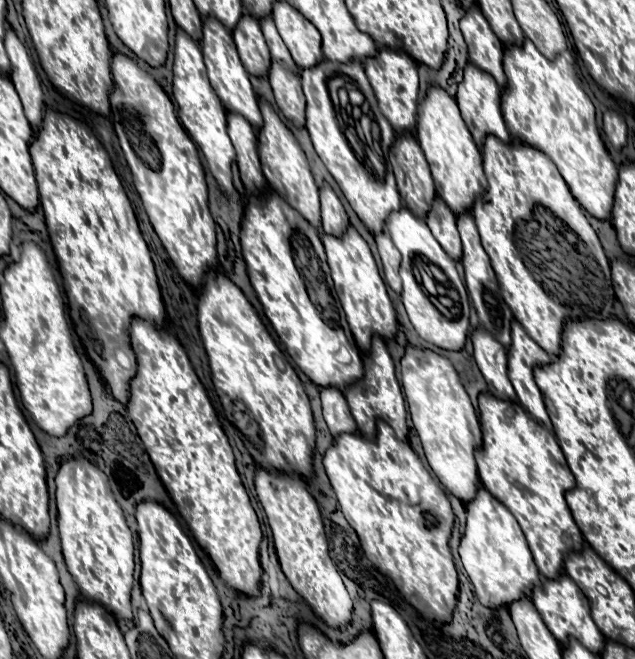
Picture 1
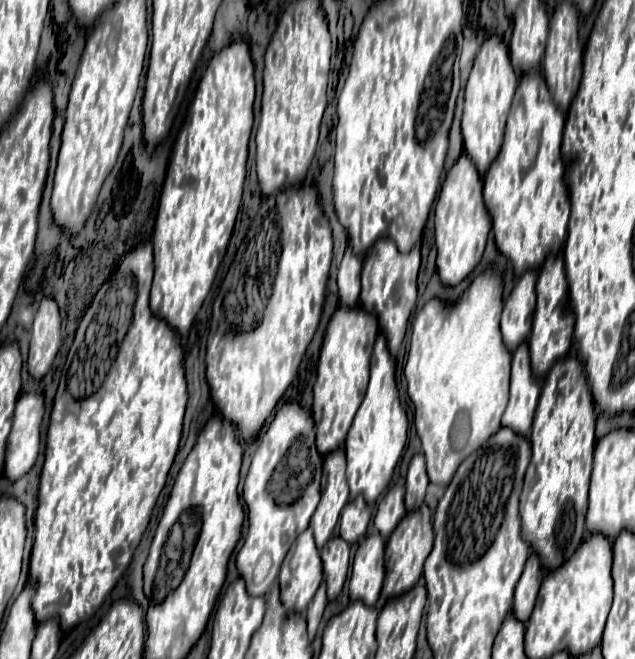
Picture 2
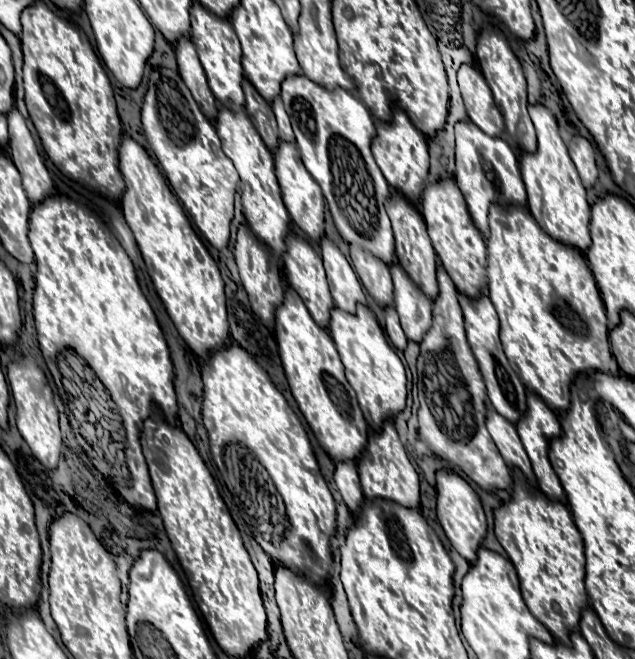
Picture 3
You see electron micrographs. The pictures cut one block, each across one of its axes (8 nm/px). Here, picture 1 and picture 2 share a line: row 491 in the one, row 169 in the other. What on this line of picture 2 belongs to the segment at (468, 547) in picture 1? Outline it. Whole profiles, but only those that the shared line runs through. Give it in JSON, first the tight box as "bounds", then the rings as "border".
{"bounds":[462,36,518,174],"border":[[[490,36],[472,66],[472,72],[464,90],[464,114],[462,114],[462,136],[464,136],[464,152],[474,160],[480,174],[492,164],[494,156],[498,156],[498,148],[502,146],[502,132],[506,124],[506,116],[512,104],[514,90],[518,86],[518,76],[510,64],[508,46],[500,36]]]}

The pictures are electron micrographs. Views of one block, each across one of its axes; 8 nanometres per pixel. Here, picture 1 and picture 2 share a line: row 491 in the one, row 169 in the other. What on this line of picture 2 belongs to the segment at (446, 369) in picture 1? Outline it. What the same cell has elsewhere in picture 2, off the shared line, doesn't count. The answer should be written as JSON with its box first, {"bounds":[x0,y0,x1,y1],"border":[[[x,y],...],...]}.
{"bounds":[434,152,492,286],"border":[[[462,152],[460,158],[452,164],[452,168],[446,172],[446,178],[442,182],[436,200],[434,228],[436,228],[436,250],[438,250],[436,268],[440,280],[446,286],[456,286],[480,262],[492,228],[490,214],[482,200],[482,176],[478,174],[474,162],[468,158],[466,152]]]}

